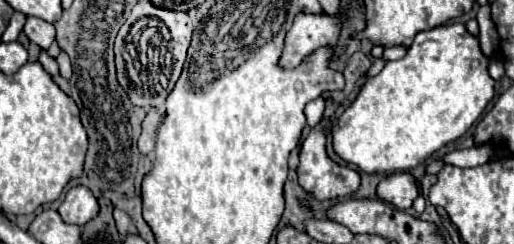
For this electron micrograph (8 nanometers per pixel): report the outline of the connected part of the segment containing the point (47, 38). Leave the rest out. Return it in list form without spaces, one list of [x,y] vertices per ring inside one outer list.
[[[27,17],[23,31],[29,37],[29,41],[33,41],[41,49],[48,49],[55,39],[55,27],[43,19],[37,19],[37,17]]]

